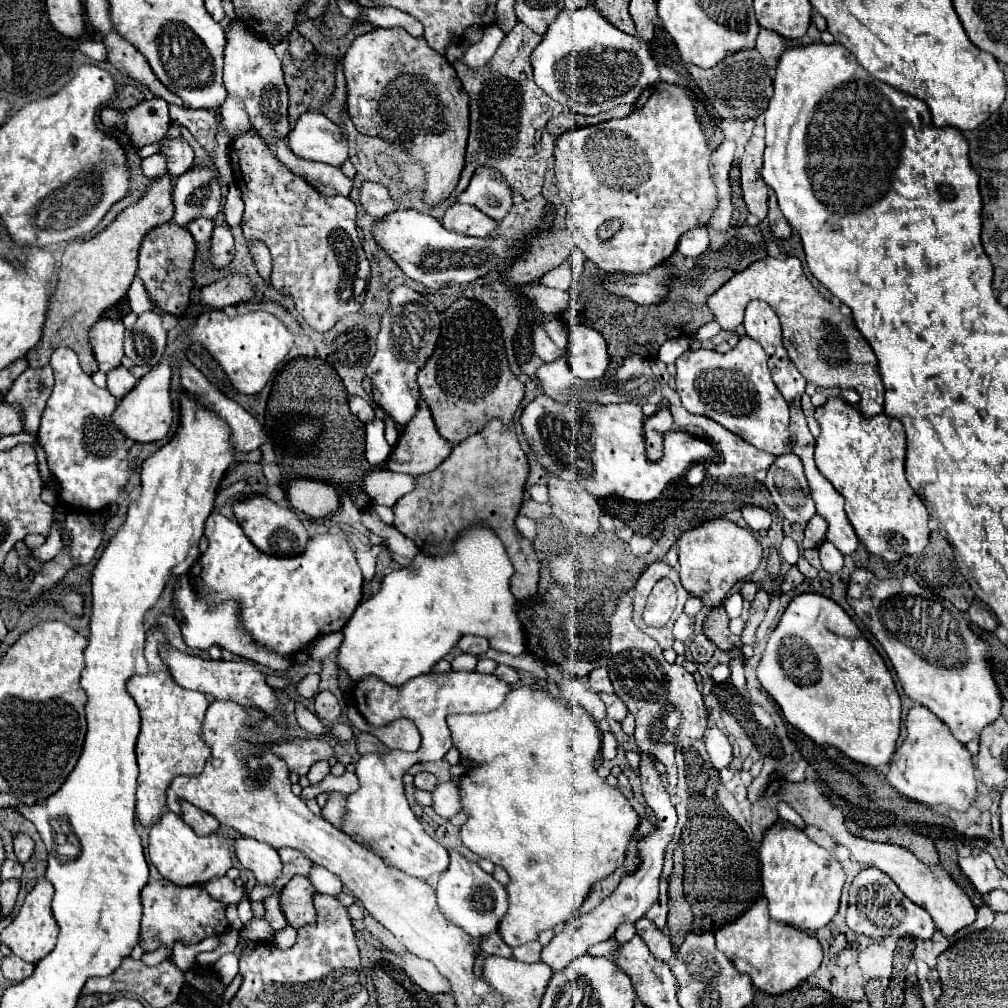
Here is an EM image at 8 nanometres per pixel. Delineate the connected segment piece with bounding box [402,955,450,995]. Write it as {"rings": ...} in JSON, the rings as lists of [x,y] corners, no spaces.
{"rings":[[[414,955],[402,957],[402,971],[424,991],[436,995],[436,993],[450,993],[450,983],[436,971],[436,967],[424,959],[418,959]]]}

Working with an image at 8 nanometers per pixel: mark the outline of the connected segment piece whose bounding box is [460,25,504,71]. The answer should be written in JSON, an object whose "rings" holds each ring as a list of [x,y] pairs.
{"rings":[[[498,25],[486,27],[484,29],[484,37],[480,39],[480,43],[470,45],[466,49],[466,53],[460,57],[460,61],[466,67],[474,69],[474,71],[480,69],[480,67],[484,67],[484,65],[488,65],[490,59],[494,57],[494,53],[496,53],[496,49],[498,49],[498,45],[500,45],[502,39],[504,39],[504,33],[502,33],[502,29]]]}

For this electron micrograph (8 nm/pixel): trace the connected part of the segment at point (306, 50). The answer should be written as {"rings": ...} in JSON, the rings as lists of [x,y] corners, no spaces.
{"rings":[[[290,35],[288,37],[290,39],[290,53],[292,53],[292,57],[296,57],[296,59],[308,59],[308,57],[312,57],[312,55],[316,55],[314,53],[314,49],[312,49],[312,43],[308,41],[308,39],[304,39],[304,37],[294,37],[294,35]]]}

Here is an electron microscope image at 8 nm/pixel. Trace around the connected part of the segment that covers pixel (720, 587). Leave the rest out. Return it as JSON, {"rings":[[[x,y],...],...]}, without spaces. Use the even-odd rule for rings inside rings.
{"rings":[[[712,519],[694,527],[678,539],[680,553],[680,581],[684,589],[702,599],[704,605],[720,605],[726,593],[744,577],[748,577],[760,563],[762,547],[752,531],[738,527],[726,519]]]}

